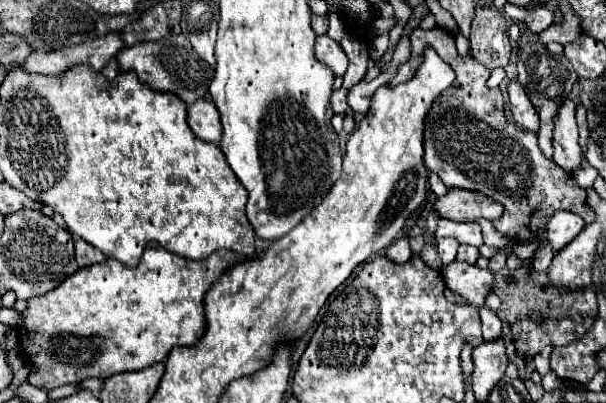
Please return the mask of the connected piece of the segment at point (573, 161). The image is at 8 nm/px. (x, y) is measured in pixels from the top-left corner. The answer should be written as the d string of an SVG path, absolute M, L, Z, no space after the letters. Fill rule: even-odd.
M566 97L554 117L554 161L564 171L574 171L582 161L582 149L578 145L578 125L576 125L576 103Z

